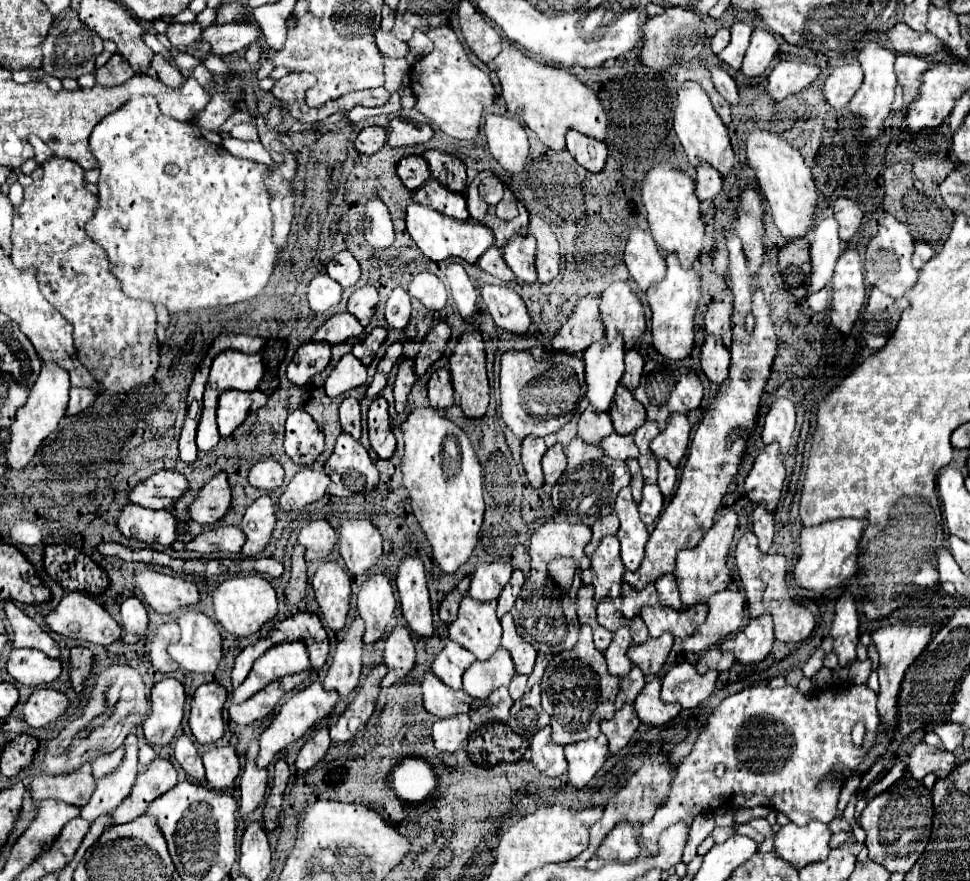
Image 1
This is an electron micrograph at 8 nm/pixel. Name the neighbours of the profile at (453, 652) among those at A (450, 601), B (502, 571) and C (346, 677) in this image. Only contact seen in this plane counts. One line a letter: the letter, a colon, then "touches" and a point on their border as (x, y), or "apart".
A: apart
B: apart
C: apart

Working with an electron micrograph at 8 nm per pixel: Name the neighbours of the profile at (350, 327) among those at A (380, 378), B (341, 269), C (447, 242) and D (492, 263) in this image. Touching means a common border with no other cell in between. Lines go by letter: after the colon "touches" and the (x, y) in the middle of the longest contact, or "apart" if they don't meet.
A: apart
B: apart
C: apart
D: apart

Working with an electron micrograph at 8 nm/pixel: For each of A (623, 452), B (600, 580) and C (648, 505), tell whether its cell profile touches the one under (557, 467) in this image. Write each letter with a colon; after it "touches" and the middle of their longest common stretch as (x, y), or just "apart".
A: apart
B: apart
C: apart

